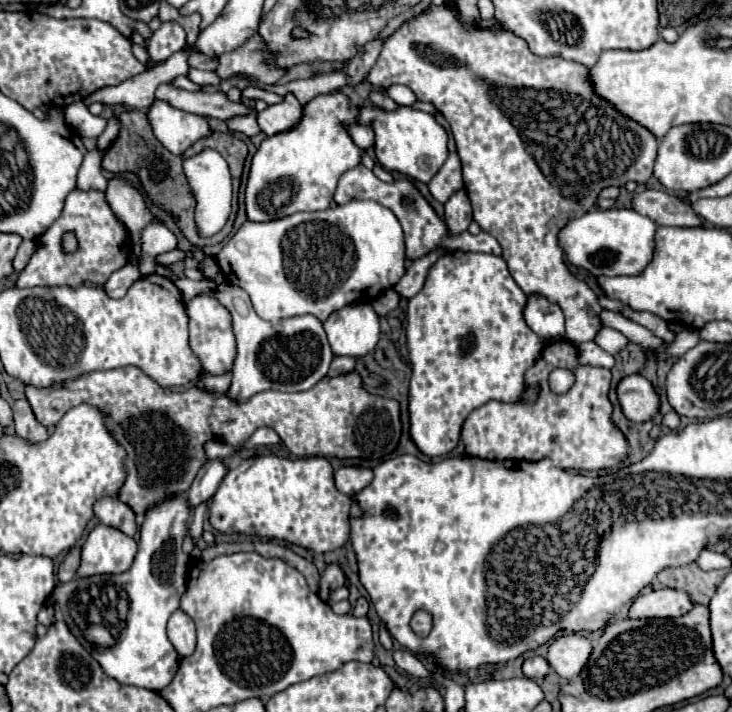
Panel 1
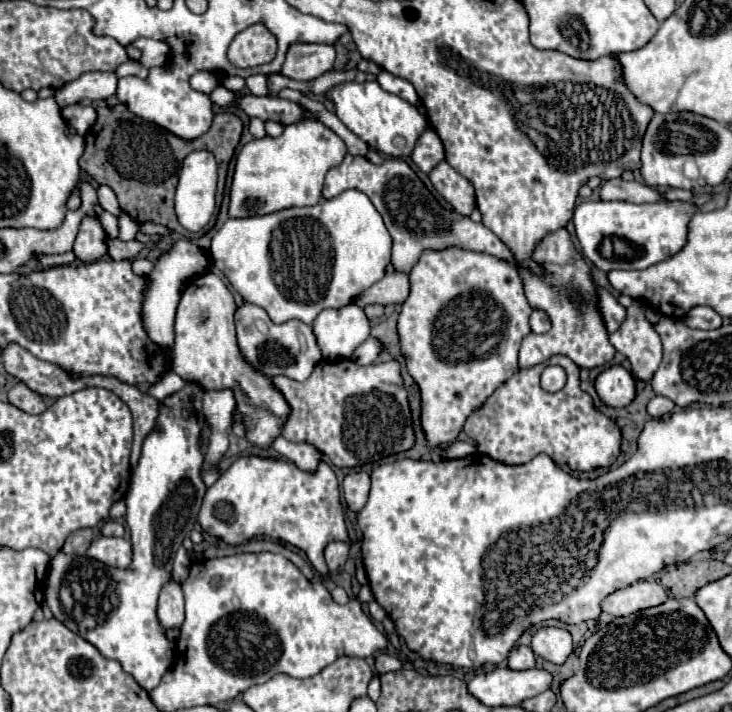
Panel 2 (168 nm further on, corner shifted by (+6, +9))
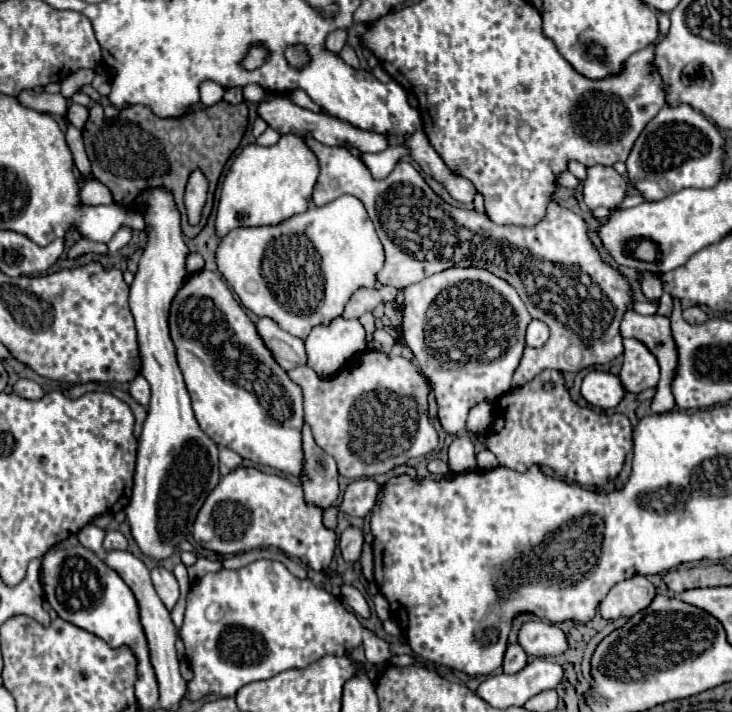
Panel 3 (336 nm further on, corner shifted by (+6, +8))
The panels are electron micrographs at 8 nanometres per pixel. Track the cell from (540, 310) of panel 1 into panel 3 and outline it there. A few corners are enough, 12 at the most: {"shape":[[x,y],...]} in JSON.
{"shape":[[533,319],[527,327],[527,345],[541,347],[549,327]]}

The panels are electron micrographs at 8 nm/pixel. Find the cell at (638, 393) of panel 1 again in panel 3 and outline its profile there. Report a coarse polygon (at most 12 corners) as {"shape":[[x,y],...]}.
{"shape":[[591,371],[581,395],[599,409],[613,409],[625,397],[621,379]]}

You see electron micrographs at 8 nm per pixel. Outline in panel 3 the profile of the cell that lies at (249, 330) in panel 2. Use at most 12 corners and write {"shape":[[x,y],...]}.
{"shape":[[269,317],[255,327],[279,367],[307,363],[303,339]]}

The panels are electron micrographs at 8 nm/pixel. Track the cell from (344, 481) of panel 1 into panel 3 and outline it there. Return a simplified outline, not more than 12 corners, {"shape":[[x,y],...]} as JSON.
{"shape":[[373,479],[349,483],[339,509],[365,517],[377,499]]}

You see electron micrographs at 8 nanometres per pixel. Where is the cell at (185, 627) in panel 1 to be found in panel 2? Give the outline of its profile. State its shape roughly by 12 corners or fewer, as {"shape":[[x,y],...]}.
{"shape":[[175,580],[159,594],[157,618],[165,630],[183,624],[183,590]]}

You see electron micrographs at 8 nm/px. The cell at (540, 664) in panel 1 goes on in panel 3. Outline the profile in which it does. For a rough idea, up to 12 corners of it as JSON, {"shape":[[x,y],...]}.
{"shape":[[509,645],[505,673],[517,673],[529,663],[521,645]]}

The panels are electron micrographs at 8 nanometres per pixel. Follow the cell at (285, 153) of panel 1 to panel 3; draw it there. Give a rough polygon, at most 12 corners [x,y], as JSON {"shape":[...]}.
{"shape":[[299,135],[247,145],[217,235],[307,211],[319,159]]}

